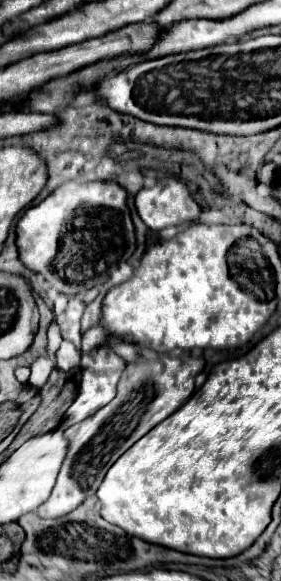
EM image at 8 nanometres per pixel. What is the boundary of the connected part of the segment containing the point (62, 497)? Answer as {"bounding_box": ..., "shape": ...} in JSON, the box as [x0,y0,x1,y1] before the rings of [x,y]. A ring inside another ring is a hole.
{"bounding_box":[35,348,205,518],"shape":[[[139,348],[139,354],[141,358],[137,362],[127,362],[117,396],[93,416],[65,430],[69,452],[49,500],[35,510],[41,518],[59,518],[95,494],[113,462],[193,394],[195,376],[205,366],[203,356],[185,356],[185,360],[181,360],[171,354],[157,354],[149,348]]]}

